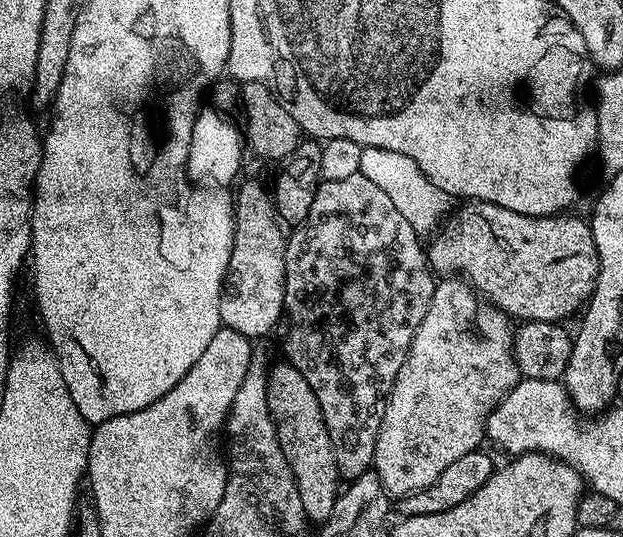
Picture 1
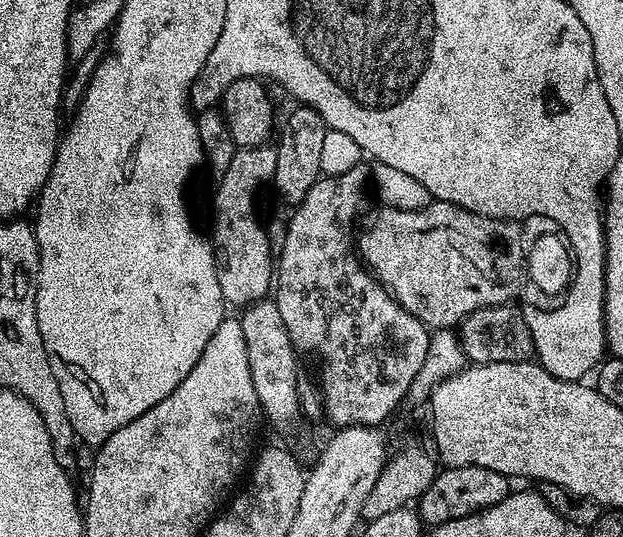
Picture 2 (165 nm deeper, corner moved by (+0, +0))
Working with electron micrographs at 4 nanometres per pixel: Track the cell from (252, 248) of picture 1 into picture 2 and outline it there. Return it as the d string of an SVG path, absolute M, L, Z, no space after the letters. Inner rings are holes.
M272 146L262 148L242 148L233 151L232 161L216 188L216 201L212 208L216 211L216 225L210 232L210 243L216 257L216 273L218 274L218 286L222 286L222 294L229 305L240 304L247 306L256 300L263 300L274 288L274 253L268 241L268 230L265 221L260 221L260 195L272 182L274 174L274 162L276 161L276 149Z

